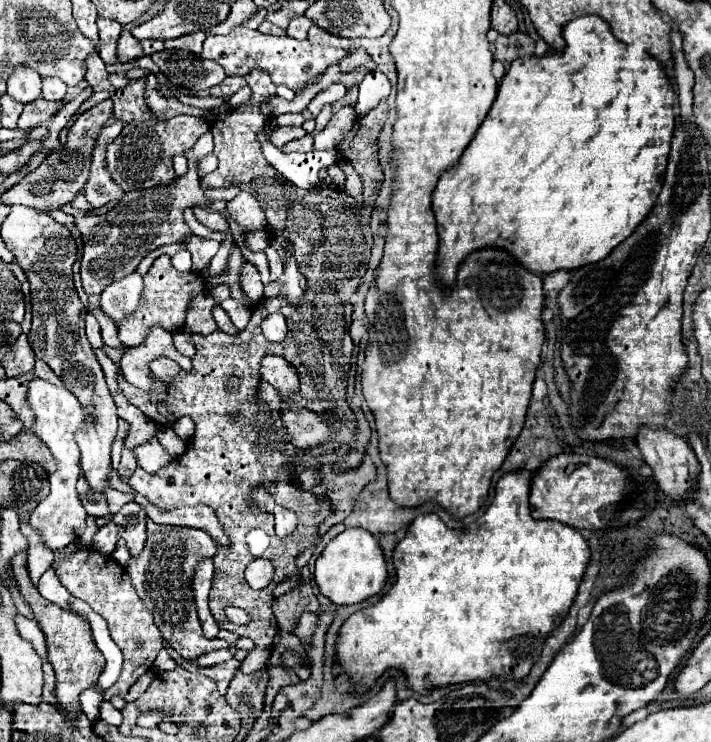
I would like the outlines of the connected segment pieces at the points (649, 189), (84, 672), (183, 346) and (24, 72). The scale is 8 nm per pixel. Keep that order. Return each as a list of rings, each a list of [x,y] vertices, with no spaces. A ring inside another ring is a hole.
[[[584,15],[584,17],[570,21],[564,27],[564,39],[566,39],[564,53],[548,53],[544,57],[536,57],[536,55],[524,57],[524,59],[516,59],[510,65],[508,73],[500,81],[498,95],[490,107],[486,119],[482,121],[476,135],[472,137],[472,141],[464,149],[458,165],[446,169],[434,189],[432,209],[434,209],[436,221],[438,221],[438,239],[440,239],[434,277],[436,277],[436,283],[444,289],[450,289],[454,285],[458,265],[476,249],[486,249],[486,247],[510,251],[512,257],[516,257],[516,261],[520,261],[520,265],[524,269],[538,273],[538,275],[554,273],[560,269],[572,271],[572,269],[580,269],[588,263],[602,261],[616,245],[620,245],[626,237],[632,235],[632,231],[644,221],[644,217],[650,213],[652,205],[656,203],[656,197],[662,189],[664,169],[666,169],[666,161],[668,161],[668,153],[670,153],[670,139],[672,139],[674,125],[676,125],[674,87],[666,87],[666,83],[670,83],[670,81],[666,79],[664,69],[646,51],[628,47],[626,43],[618,41],[612,35],[606,21],[602,21],[596,15]]]
[[[18,553],[12,560],[12,575],[16,583],[18,583],[18,589],[20,593],[24,595],[24,599],[30,603],[30,609],[38,621],[38,625],[42,627],[44,635],[46,635],[46,643],[48,643],[48,659],[56,671],[56,697],[58,697],[58,703],[60,707],[74,707],[78,709],[80,703],[78,703],[78,695],[88,689],[88,687],[94,687],[96,681],[98,681],[98,675],[102,673],[104,669],[104,657],[102,653],[98,651],[92,635],[90,635],[90,625],[84,617],[72,613],[72,611],[66,611],[50,601],[44,601],[42,595],[38,593],[38,589],[34,587],[34,583],[30,581],[30,577],[26,564],[26,553]]]
[[[182,331],[173,335],[173,341],[176,349],[186,357],[192,357],[194,355],[194,347],[190,343],[190,335]]]
[[[16,67],[8,79],[8,95],[18,103],[30,103],[42,95],[42,79],[34,69]]]

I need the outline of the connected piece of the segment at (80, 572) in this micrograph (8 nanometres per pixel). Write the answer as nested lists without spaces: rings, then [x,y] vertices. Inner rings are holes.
[[[82,549],[68,557],[58,553],[56,561],[54,561],[54,569],[56,569],[60,583],[70,591],[70,595],[86,601],[98,615],[102,615],[106,619],[114,643],[124,653],[124,665],[122,665],[122,673],[120,673],[116,685],[112,685],[112,689],[108,689],[104,693],[103,700],[110,701],[114,695],[124,697],[128,693],[128,689],[134,685],[134,681],[140,675],[144,675],[146,671],[150,671],[158,651],[164,647],[160,629],[154,625],[152,615],[148,613],[148,609],[142,605],[140,597],[136,595],[136,589],[128,577],[126,569],[122,565],[118,565],[116,559],[104,557],[102,553],[96,553],[94,549]]]

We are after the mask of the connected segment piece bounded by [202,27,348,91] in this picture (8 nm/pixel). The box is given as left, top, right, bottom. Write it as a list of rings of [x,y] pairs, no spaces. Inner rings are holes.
[[[236,27],[228,35],[208,35],[202,49],[202,59],[212,59],[220,63],[226,75],[246,75],[250,69],[266,69],[276,85],[286,85],[292,91],[300,91],[312,77],[320,75],[330,63],[340,61],[348,53],[344,49],[320,47],[308,41],[296,41],[288,35],[272,37],[248,27]]]

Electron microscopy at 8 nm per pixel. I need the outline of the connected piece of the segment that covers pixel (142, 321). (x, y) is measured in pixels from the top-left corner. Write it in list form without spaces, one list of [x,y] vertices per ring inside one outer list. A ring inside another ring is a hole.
[[[160,255],[150,271],[144,275],[144,297],[140,299],[140,305],[136,307],[136,313],[132,317],[124,317],[124,321],[120,321],[118,325],[118,339],[122,341],[124,347],[134,347],[140,345],[146,337],[148,337],[148,329],[152,325],[162,325],[166,329],[170,329],[171,333],[176,333],[182,329],[186,319],[186,309],[188,303],[194,295],[202,293],[206,289],[204,279],[190,271],[190,273],[180,273],[172,267],[170,263],[170,255]]]

